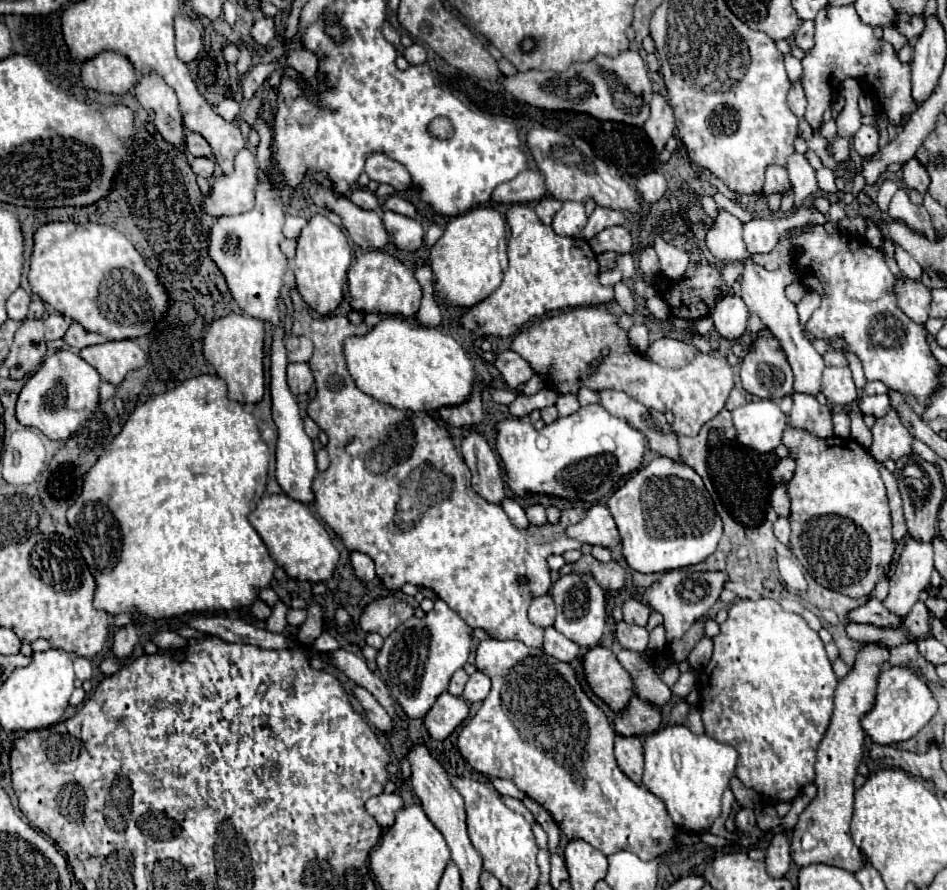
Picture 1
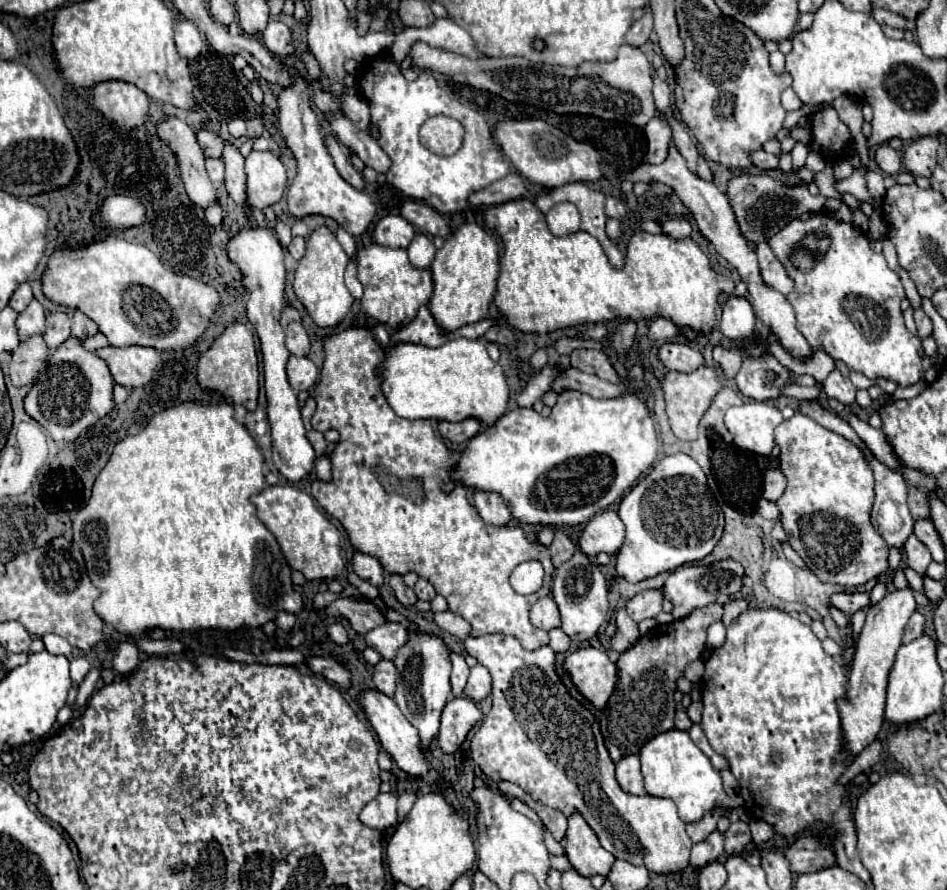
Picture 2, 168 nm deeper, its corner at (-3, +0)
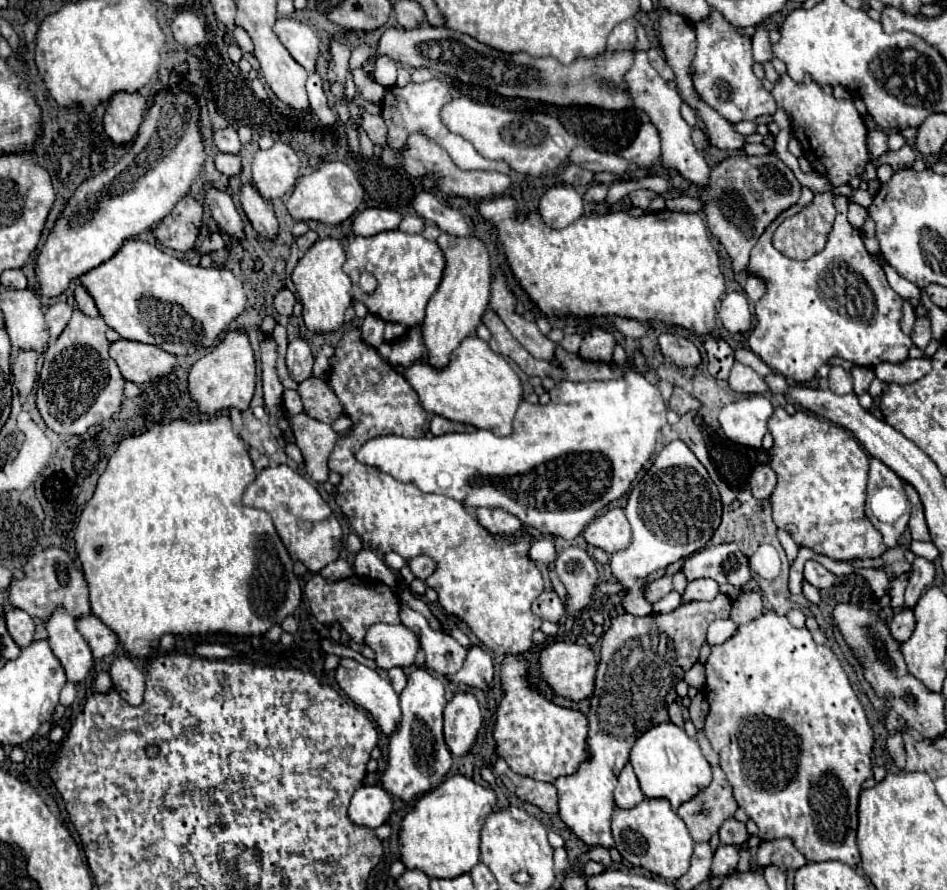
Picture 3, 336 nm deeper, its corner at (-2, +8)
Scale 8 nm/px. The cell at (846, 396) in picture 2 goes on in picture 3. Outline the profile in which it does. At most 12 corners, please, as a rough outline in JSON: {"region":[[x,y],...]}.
{"region":[[840,366],[830,368],[834,394],[852,392],[852,378]]}

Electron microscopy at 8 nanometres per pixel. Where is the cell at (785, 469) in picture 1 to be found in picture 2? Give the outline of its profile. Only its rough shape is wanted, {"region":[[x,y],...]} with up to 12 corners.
{"region":[[781,470],[765,472],[763,498],[779,500],[785,492]]}

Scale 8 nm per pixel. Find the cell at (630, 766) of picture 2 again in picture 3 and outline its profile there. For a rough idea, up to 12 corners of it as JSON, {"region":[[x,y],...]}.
{"region":[[630,764],[618,774],[614,800],[632,808],[644,798]]}

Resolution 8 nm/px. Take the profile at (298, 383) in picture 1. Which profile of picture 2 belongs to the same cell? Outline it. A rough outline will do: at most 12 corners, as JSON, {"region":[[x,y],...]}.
{"region":[[289,356],[287,378],[295,392],[311,390],[317,366],[307,356]]}

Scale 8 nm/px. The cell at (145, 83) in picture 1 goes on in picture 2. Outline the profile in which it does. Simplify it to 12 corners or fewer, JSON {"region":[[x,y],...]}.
{"region":[[175,116],[159,124],[159,138],[179,158],[189,200],[203,210],[217,188],[205,170],[189,124]]}

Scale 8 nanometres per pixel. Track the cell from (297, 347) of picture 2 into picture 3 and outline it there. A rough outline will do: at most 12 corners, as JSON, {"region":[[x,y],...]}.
{"region":[[288,288],[274,296],[274,306],[280,316],[292,316],[296,302]]}

